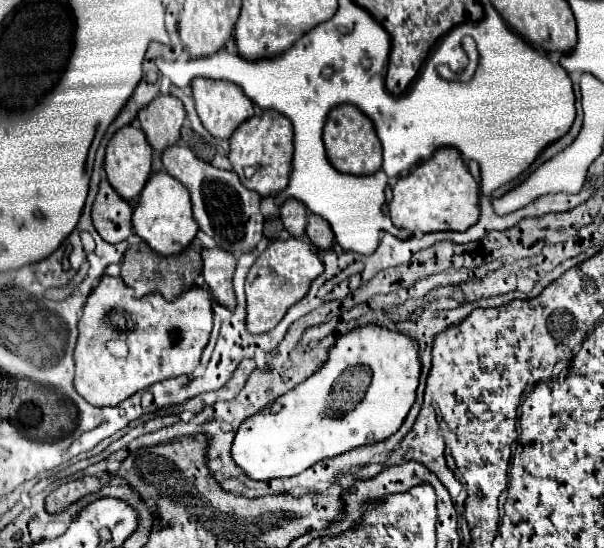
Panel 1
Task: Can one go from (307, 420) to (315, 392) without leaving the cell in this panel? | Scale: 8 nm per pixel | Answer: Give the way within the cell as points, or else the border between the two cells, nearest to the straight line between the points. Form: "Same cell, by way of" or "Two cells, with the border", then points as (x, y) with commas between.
Same cell, by way of (310, 406)

